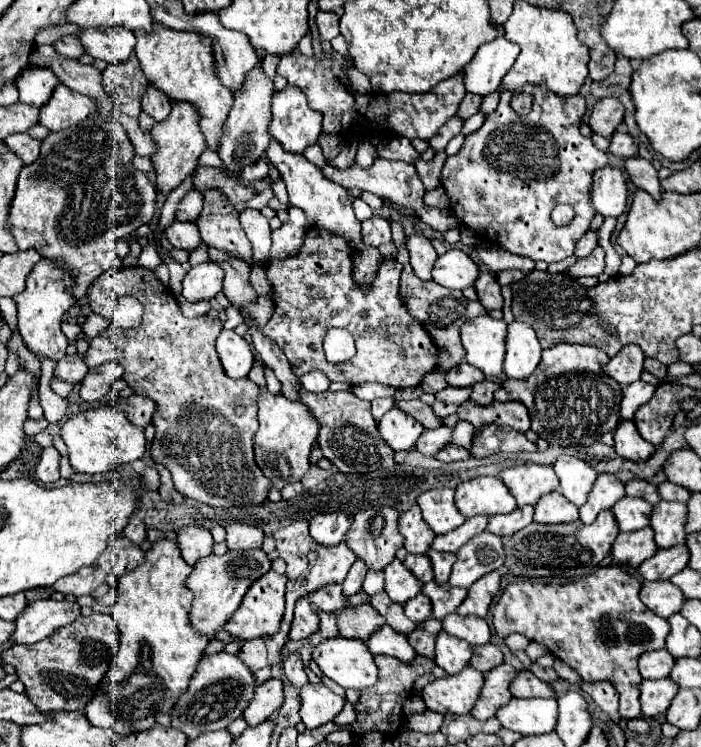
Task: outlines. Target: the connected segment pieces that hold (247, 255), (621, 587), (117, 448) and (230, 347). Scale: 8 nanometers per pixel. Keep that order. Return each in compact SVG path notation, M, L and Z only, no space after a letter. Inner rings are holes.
M203 192L203 196L203 212L195 222L203 242L245 260L253 268L253 250L239 224L239 212L219 192Z
M605 566L581 580L573 580L567 584L521 580L521 582L509 584L503 590L493 610L493 626L499 638L505 638L517 632L529 640L545 644L555 658L567 662L573 670L581 674L585 682L609 680L621 696L619 714L621 718L629 720L641 714L639 684L643 678L637 670L637 660L643 652L665 648L665 638L669 634L669 622L649 612L649 608L645 608L645 604L639 600L639 592L641 592L641 582L635 580L631 574L627 574L621 566Z
M99 406L69 416L61 428L61 436L69 450L71 468L85 474L105 474L121 464L131 464L143 456L147 444L143 428L129 424L129 420L125 420L125 412L111 406Z
M223 330L217 338L217 354L229 378L247 378L253 366L253 352L243 336L235 330Z

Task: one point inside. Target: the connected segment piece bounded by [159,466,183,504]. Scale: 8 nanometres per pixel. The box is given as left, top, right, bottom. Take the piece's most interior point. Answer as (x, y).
(167, 492)

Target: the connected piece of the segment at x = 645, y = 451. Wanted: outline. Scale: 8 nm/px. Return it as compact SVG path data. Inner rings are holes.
M621 422L615 430L615 452L631 462L645 462L655 454L655 446L641 438L633 422Z

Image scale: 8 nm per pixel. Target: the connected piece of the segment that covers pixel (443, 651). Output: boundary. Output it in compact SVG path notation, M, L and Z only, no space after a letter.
M441 632L437 636L437 648L435 648L435 662L441 666L447 674L461 672L473 656L471 644L465 644L465 640L457 640L455 636L449 636L447 632Z

